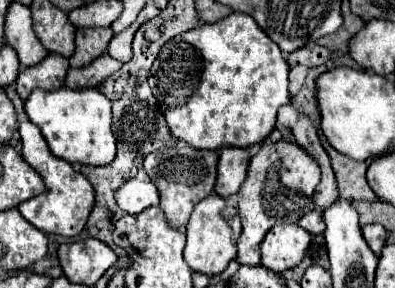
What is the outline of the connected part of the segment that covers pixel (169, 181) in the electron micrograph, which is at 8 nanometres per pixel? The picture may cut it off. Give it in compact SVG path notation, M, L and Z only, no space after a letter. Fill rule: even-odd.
M174 145L166 147L162 151L150 153L144 159L144 169L152 183L156 183L160 193L160 207L166 213L166 219L172 227L184 227L188 223L188 217L198 201L212 195L214 183L216 183L216 165L218 165L218 153L216 151L204 151L194 149L188 145Z

